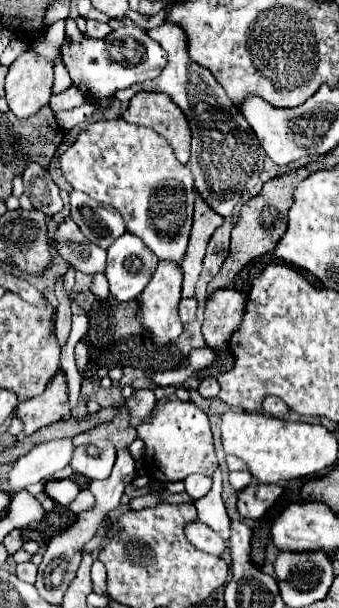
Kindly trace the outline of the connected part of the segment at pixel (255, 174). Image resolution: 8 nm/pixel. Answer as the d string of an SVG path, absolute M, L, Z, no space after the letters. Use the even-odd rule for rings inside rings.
M164 22L162 26L148 30L148 34L168 52L168 64L158 78L119 90L112 102L85 102L79 107L62 111L55 115L56 121L63 131L69 131L90 119L98 109L107 108L112 103L129 101L138 90L158 90L168 94L182 108L182 112L186 112L190 128L192 128L192 158L188 166L192 168L192 174L196 180L194 186L200 192L200 196L218 214L228 218L234 206L242 200L242 196L246 196L258 184L262 164L266 158L264 150L258 138L254 136L250 124L244 120L242 114L238 114L236 106L230 102L230 98L226 96L218 80L212 76L212 72L190 60L188 38L184 30L174 22Z

